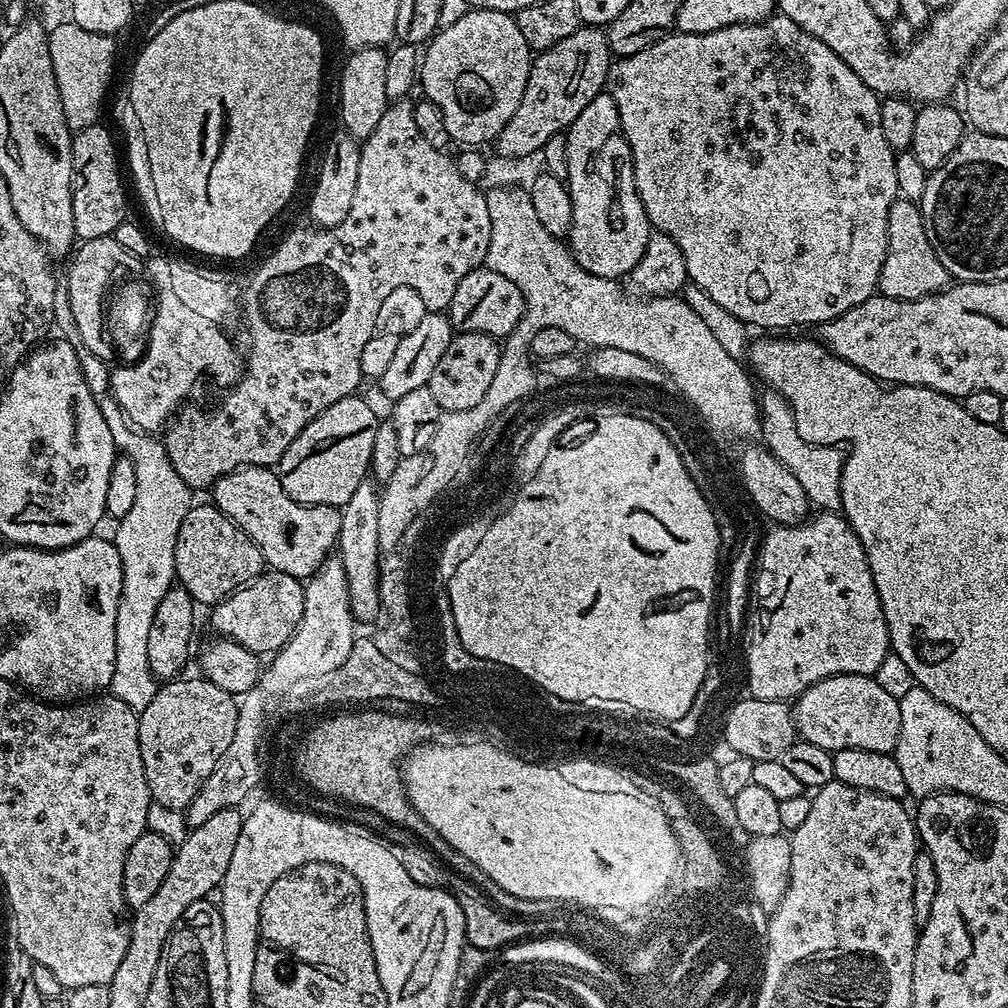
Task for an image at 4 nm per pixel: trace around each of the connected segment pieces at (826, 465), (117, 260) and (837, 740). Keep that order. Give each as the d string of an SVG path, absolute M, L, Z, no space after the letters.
M771 390L765 391L765 396L759 397L761 417L761 434L763 443L767 445L774 458L798 478L802 490L806 490L809 505L826 512L840 512L840 479L844 469L845 453L839 452L839 447L826 444L809 444L798 434L794 426L794 414L782 397Z
M111 235L83 241L75 249L71 260L72 265L68 268L68 308L72 311L72 320L76 323L77 334L80 335L79 343L84 343L98 359L111 361L114 353L112 342L106 335L106 297L113 286L139 273L136 271L142 264L141 257L130 254L130 250L123 248L115 235Z
M842 674L811 684L795 697L791 709L799 739L822 746L827 752L857 748L891 753L896 747L900 729L899 699L886 694L871 676Z

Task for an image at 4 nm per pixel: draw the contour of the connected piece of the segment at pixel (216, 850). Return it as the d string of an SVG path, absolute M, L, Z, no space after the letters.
M240 808L218 810L218 814L206 818L206 822L195 825L191 829L192 833L178 844L162 886L158 886L154 898L135 909L136 917L131 917L126 954L122 954L118 970L114 970L114 996L110 998L122 1000L128 996L130 1000L136 1000L138 994L150 994L150 986L154 982L166 938L174 930L182 914L186 914L186 906L211 897L211 892L223 885L224 875L230 866L230 858L234 858L234 846L238 846L238 834L242 834L243 825L244 816Z

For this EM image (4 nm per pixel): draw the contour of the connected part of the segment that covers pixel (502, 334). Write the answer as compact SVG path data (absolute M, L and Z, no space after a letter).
M484 266L476 268L462 280L448 307L448 317L455 331L485 333L498 340L513 335L525 314L523 289L494 268Z

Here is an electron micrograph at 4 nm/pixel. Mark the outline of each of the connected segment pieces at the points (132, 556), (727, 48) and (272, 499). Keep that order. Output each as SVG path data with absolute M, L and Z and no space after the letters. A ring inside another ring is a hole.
M118 423L112 429L112 437L116 440L117 449L129 456L134 462L134 470L138 474L138 490L134 497L134 506L130 514L119 517L114 535L114 543L118 550L118 558L122 562L122 594L118 602L118 618L114 622L114 678L111 695L117 696L126 706L142 709L150 706L150 698L154 698L158 681L150 670L148 661L148 636L150 626L154 622L154 610L158 610L158 602L162 602L162 594L174 586L176 580L176 563L174 562L174 546L178 542L178 530L182 526L182 518L194 507L193 489L188 487L182 478L178 478L178 470L174 470L174 462L166 454L163 443L155 435L141 432L135 426Z
M773 14L759 24L735 24L701 36L689 32L669 34L638 54L617 59L608 69L606 88L618 106L618 118L624 137L634 153L634 178L648 220L656 232L665 232L670 238L674 238L674 242L678 242L678 250L704 248L703 255L706 258L706 234L710 230L714 238L720 234L720 238L724 240L734 232L766 232L768 226L786 232L784 214L788 206L788 234L802 236L802 240L812 246L826 246L826 254L830 256L832 252L836 258L836 266L840 264L840 282L844 282L844 290L852 290L844 292L844 302L840 304L842 308L848 312L854 306L869 300L877 291L880 271L888 253L890 206L898 199L896 153L886 142L886 134L882 134L881 97L869 90L866 82L862 82L862 78L858 78L858 74L854 74L854 70L850 70L850 66L846 66L846 62L842 62L842 58L838 58L838 54L834 54L834 50L830 50L826 42L814 38L783 14ZM770 218L778 218L778 224L772 224Z
M271 467L239 468L216 481L210 495L216 509L227 512L258 546L265 565L273 572L285 572L301 582L307 581L324 567L337 547L341 509L294 502L282 490L279 475Z

